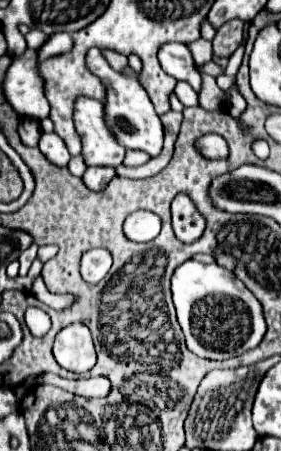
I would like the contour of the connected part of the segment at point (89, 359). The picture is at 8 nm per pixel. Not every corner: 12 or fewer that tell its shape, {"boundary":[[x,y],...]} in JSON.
{"boundary":[[68,324],[54,340],[56,362],[70,372],[96,364],[90,330]]}

